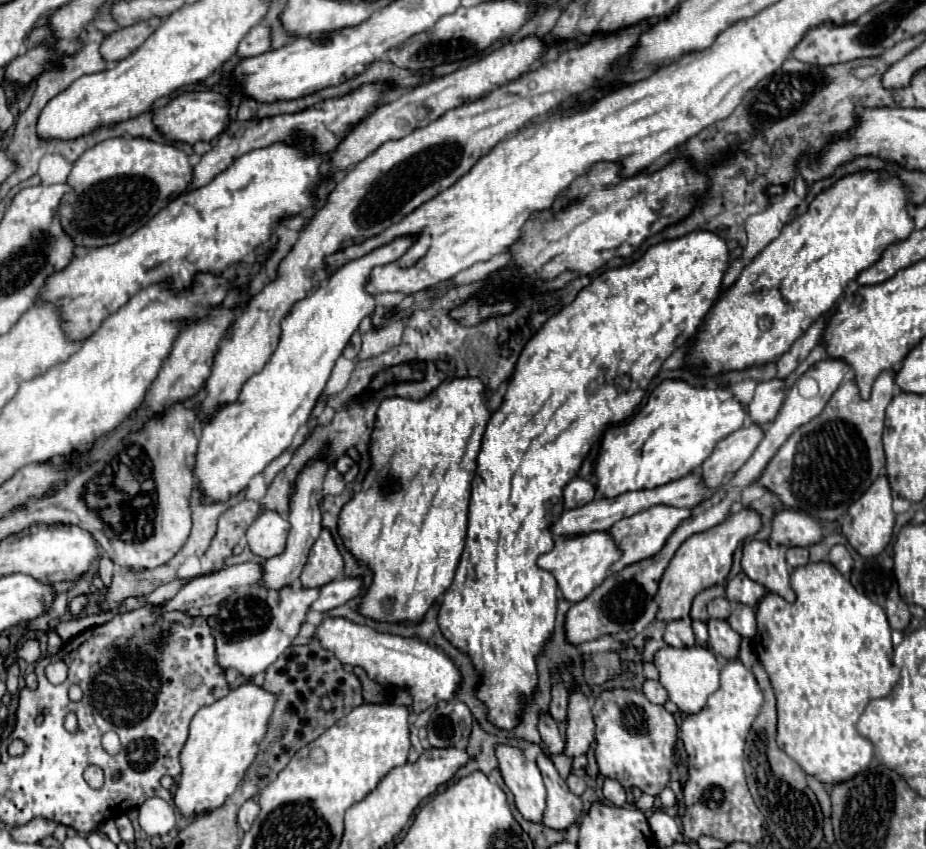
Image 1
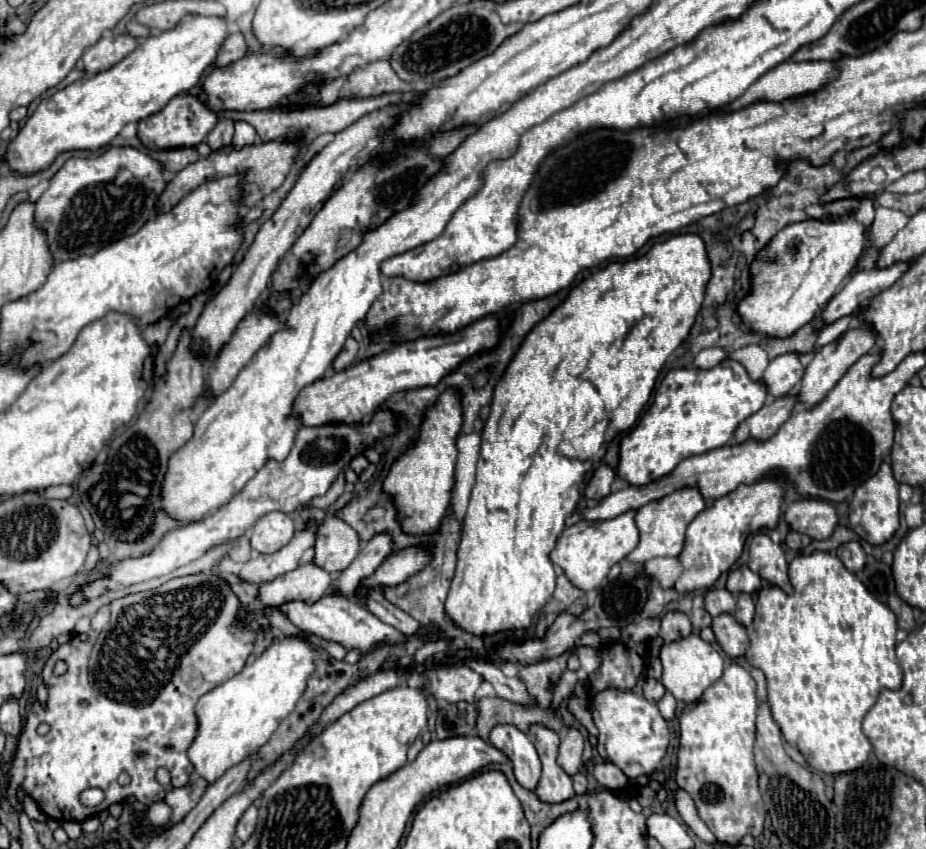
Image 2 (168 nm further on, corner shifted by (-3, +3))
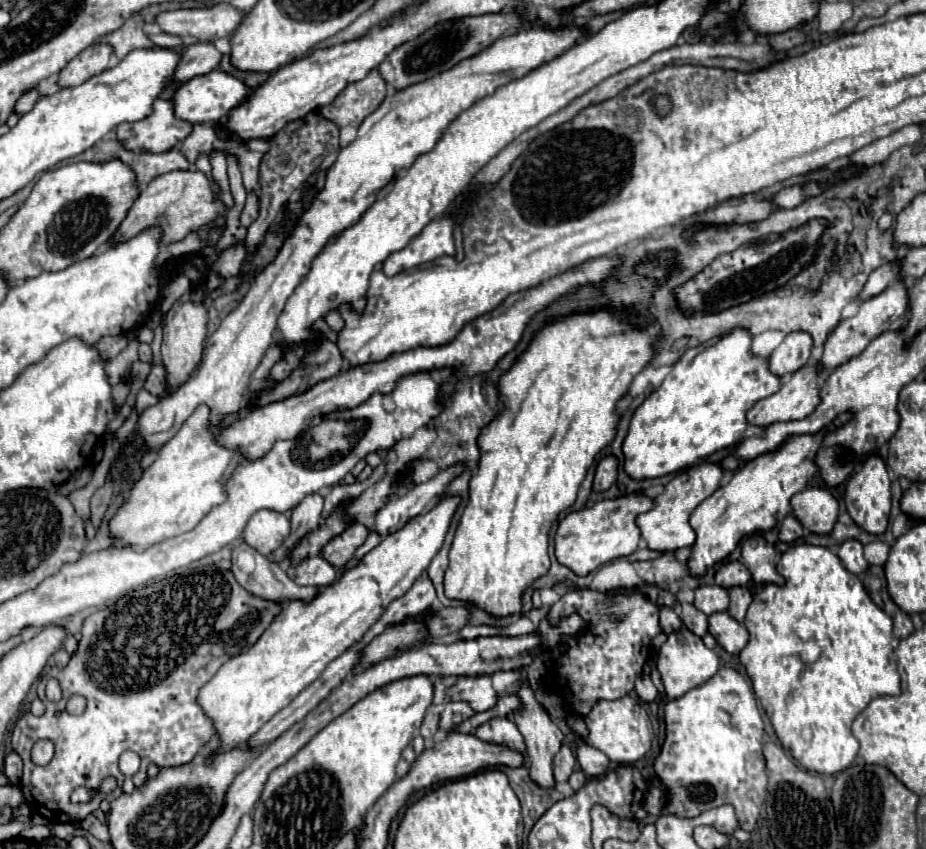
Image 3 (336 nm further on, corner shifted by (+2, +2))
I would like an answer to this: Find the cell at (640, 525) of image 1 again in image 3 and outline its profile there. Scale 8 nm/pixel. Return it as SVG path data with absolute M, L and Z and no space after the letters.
M704 462L704 464L684 470L674 480L670 480L666 484L664 492L654 498L654 508L636 518L636 526L640 528L640 534L646 540L646 546L656 552L674 552L678 548L692 546L696 536L688 524L688 518L694 512L694 508L718 488L718 482L722 480L722 476L724 476L724 472L718 464Z

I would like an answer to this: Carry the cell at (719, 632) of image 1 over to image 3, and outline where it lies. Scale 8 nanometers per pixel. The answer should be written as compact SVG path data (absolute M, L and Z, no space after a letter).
M716 612L708 618L710 628L708 632L716 638L716 642L728 652L728 654L738 654L744 650L748 644L748 632L742 624L732 620L728 612Z

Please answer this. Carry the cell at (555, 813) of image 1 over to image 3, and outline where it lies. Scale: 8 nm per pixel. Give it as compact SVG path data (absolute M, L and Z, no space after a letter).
M522 686L518 696L524 702L524 708L514 712L514 724L518 726L518 730L522 732L522 736L526 740L526 748L528 748L528 752L526 752L526 768L530 772L530 780L540 788L554 788L556 780L554 780L554 774L552 774L552 758L560 750L560 744L562 744L564 736L562 736L560 728L550 720L546 710L536 702L534 692L532 692L530 686Z

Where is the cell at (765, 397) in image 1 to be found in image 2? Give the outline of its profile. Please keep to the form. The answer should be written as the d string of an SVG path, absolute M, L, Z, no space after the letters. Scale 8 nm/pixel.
M785 353L775 357L769 363L763 375L763 381L767 383L767 389L773 397L783 397L801 381L803 373L805 373L805 367L801 365L801 355Z

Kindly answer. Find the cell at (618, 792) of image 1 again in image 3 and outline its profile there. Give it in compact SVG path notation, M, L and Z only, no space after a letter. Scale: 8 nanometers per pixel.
M584 740L578 742L578 762L588 776L604 776L610 770L610 760Z

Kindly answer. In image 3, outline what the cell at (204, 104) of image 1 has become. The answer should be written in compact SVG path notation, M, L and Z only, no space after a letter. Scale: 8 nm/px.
M156 100L152 116L134 124L118 126L118 140L126 150L162 154L184 142L190 136L194 124L174 116L174 104L170 100Z

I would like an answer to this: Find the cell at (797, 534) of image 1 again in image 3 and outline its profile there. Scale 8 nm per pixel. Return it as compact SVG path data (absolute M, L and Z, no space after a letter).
M806 488L792 496L792 516L814 534L830 534L838 516L838 502L826 488Z

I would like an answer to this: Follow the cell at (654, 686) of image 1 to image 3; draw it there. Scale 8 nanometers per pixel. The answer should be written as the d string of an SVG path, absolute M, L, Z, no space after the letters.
M640 676L640 678L636 680L636 692L638 692L638 696L640 696L644 702L652 702L652 700L658 696L658 690L656 690L656 686L652 684L650 676Z

